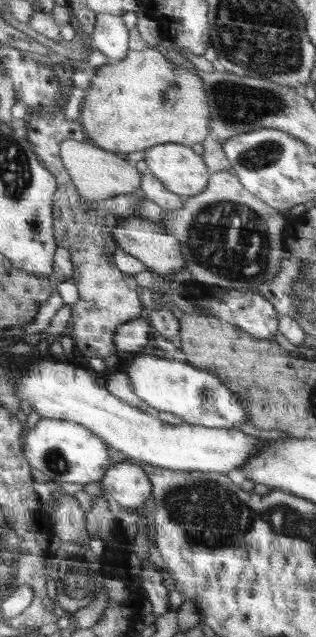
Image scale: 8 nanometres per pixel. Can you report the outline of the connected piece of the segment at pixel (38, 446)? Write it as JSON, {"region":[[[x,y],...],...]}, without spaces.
{"region":[[[42,417],[34,428],[28,430],[22,455],[32,471],[42,472],[48,480],[84,485],[100,482],[110,468],[113,451],[105,440],[98,438],[89,427],[82,426],[82,423]]]}

